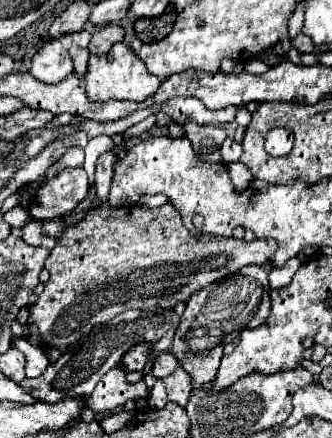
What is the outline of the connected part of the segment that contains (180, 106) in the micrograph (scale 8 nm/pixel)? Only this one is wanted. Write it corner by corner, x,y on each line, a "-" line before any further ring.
172,98
170,102
164,102
160,112
168,114
174,122
178,122
180,126
194,122
200,126
208,126
208,124
230,124
234,122
236,112
239,107
229,106
224,110
206,110
206,106
202,106
202,102
198,100
184,100
184,98

